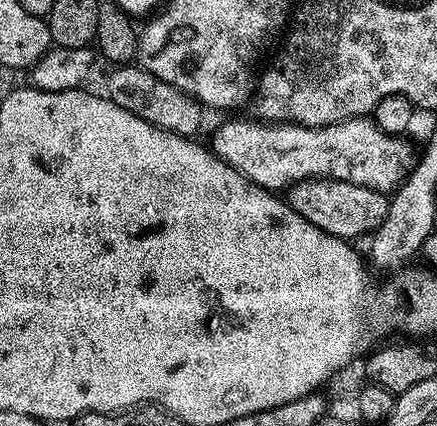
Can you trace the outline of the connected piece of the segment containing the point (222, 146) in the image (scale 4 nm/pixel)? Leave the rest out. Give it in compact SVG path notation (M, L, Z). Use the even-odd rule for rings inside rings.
M372 118L348 119L326 127L253 119L233 119L223 124L213 135L211 151L226 166L265 191L281 193L305 179L338 179L392 193L407 174L407 163L405 167L401 147L397 144L400 142L382 133Z

